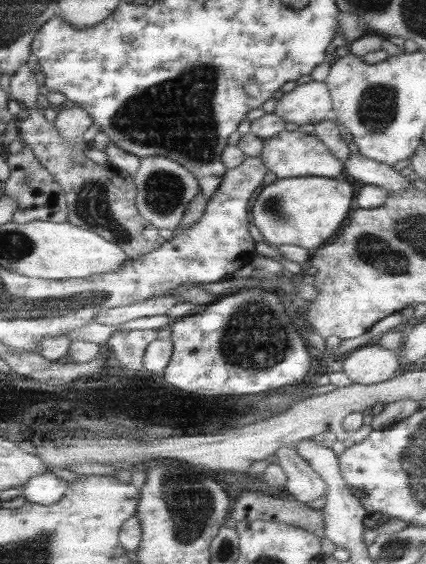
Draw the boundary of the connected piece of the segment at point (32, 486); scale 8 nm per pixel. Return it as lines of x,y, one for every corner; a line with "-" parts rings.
44,472
31,479
24,488
24,497
31,502
51,505
59,502
69,490
71,484
57,474

